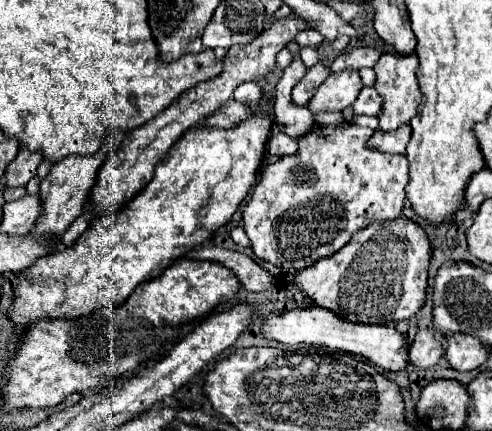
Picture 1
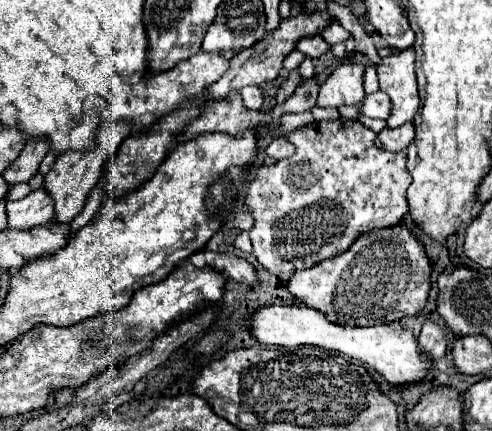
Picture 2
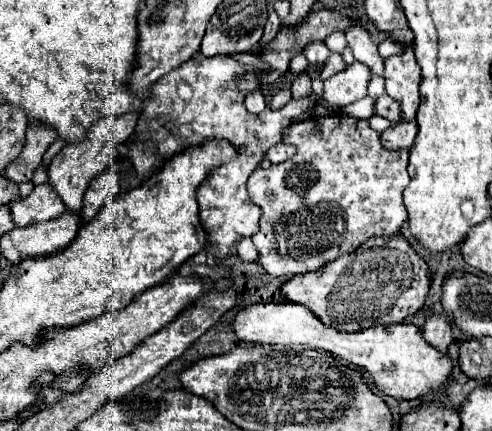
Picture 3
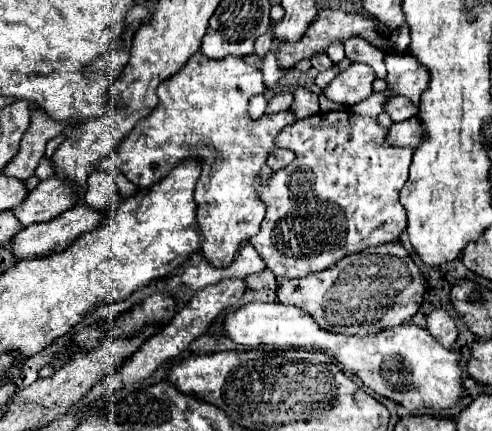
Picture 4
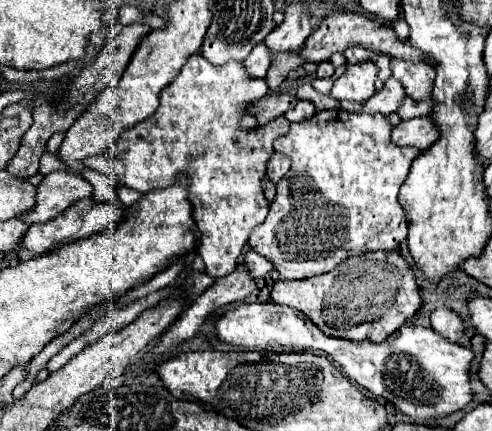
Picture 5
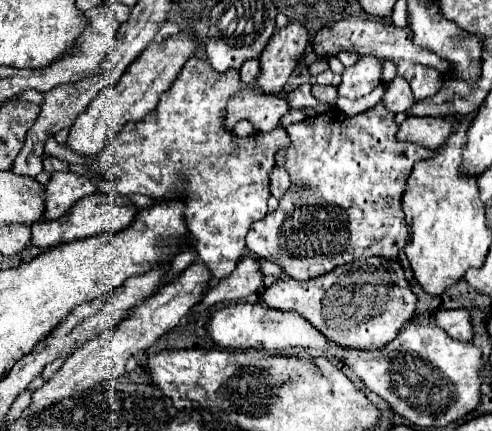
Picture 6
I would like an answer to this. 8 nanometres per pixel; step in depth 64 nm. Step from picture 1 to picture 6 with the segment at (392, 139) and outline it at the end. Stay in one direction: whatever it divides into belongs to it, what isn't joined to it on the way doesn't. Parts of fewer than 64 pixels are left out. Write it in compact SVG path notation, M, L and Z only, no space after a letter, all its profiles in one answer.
M410 116L400 124L398 140L404 142L418 142L430 150L440 148L444 140L448 140L448 132L452 132L452 124L448 124L448 118L418 118Z

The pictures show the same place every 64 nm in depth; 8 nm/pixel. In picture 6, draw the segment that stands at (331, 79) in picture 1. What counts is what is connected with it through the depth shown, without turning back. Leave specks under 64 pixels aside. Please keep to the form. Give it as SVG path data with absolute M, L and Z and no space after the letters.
M362 56L354 66L346 68L342 74L342 84L338 86L338 96L356 100L370 94L382 82L382 62L374 56Z

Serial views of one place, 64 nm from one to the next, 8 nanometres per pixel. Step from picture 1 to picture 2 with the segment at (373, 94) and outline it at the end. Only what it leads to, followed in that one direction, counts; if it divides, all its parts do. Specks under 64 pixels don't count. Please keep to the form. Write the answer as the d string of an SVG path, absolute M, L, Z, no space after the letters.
M384 92L368 94L368 96L362 100L362 112L364 112L366 116L386 120L386 118L390 116L390 112L392 112L392 102L388 100L388 96L384 96Z

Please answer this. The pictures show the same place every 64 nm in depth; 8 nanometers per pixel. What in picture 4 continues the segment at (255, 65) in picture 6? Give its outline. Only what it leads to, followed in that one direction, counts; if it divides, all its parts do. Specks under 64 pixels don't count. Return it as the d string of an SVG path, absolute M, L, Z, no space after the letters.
M268 30L262 38L258 38L256 40L256 44L254 44L254 54L258 56L258 58L264 58L266 54L268 54L268 50L272 48L272 30Z

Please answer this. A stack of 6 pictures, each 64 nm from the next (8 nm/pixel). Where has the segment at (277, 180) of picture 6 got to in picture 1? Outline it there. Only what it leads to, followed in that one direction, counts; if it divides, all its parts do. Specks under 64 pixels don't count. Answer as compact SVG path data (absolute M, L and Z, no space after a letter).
M274 132L270 142L268 142L268 154L270 156L286 156L286 154L294 154L296 150L298 150L296 140L286 136L284 132Z

